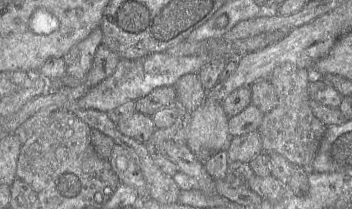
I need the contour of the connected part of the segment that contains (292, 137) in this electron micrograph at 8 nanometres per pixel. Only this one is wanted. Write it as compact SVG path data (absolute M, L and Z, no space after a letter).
M290 63L276 67L268 81L276 92L278 104L263 115L257 129L263 152L280 154L293 166L304 168L310 167L326 130L326 126L313 114L309 105L308 82L312 77L312 70Z

